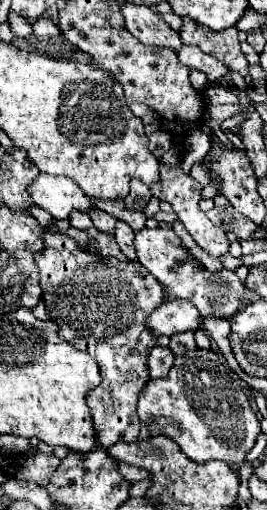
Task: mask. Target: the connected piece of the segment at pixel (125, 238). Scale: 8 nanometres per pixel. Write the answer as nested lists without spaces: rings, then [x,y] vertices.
[[[117,220],[117,226],[115,226],[115,232],[113,232],[121,252],[129,258],[129,260],[135,260],[135,250],[133,250],[133,230],[131,226],[127,226],[125,222]]]

